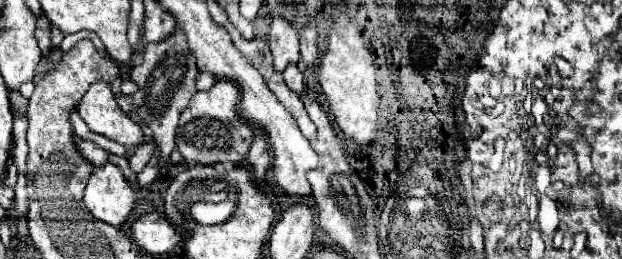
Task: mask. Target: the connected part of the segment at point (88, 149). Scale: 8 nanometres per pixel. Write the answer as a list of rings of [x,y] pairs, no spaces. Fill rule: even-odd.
[[[78,139],[78,141],[76,141],[76,145],[78,145],[80,153],[82,153],[82,155],[86,155],[86,157],[88,157],[88,161],[96,163],[98,167],[100,167],[102,163],[106,163],[106,161],[108,161],[108,151],[104,151],[104,149],[102,149],[102,147],[98,147],[96,143],[90,143],[90,141],[82,141],[82,139]]]

